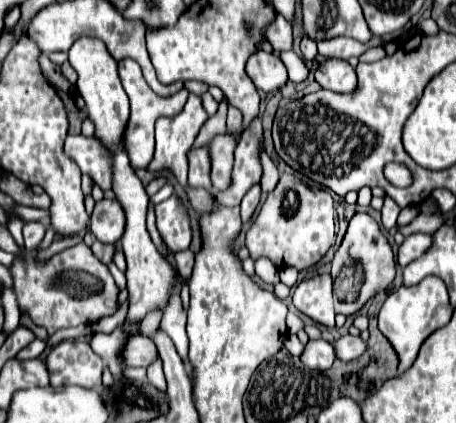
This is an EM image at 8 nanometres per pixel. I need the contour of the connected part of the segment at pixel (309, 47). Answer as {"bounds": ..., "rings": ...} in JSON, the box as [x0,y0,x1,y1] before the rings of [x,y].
{"bounds":[300,37,318,61],"rings":[[[302,37],[300,49],[302,49],[302,57],[304,57],[306,61],[314,61],[314,57],[318,55],[318,51],[316,51],[316,41],[314,41],[314,39]]]}

